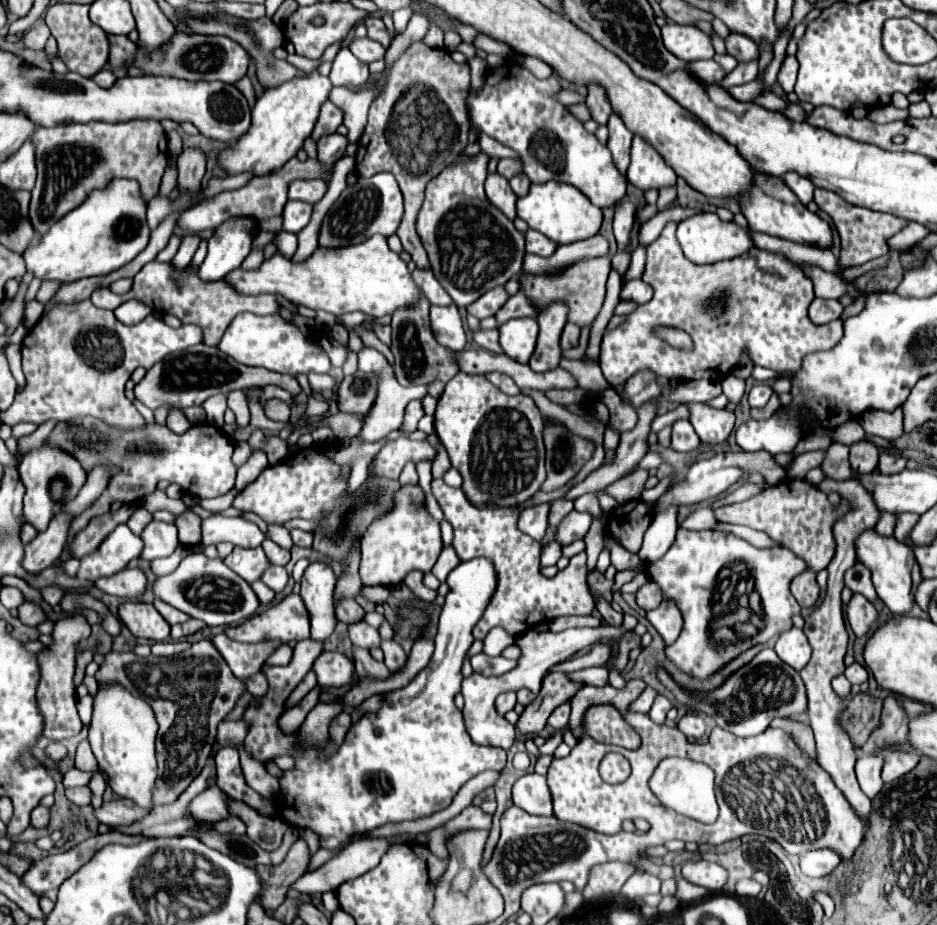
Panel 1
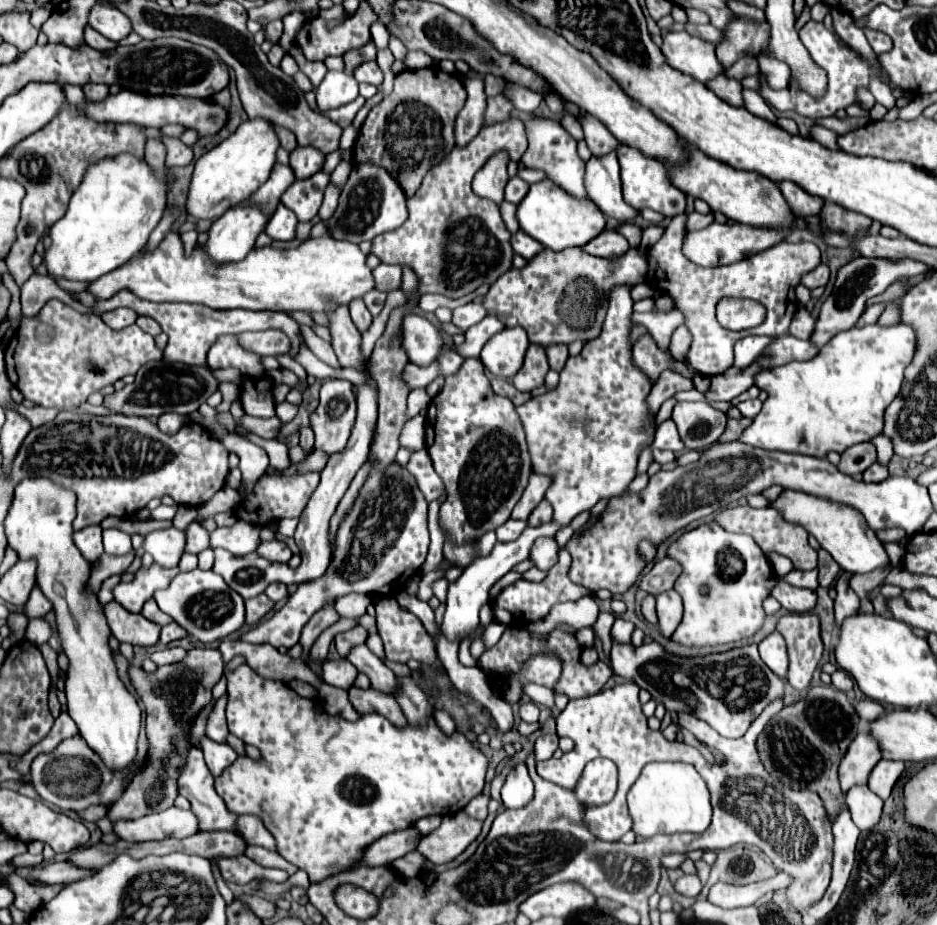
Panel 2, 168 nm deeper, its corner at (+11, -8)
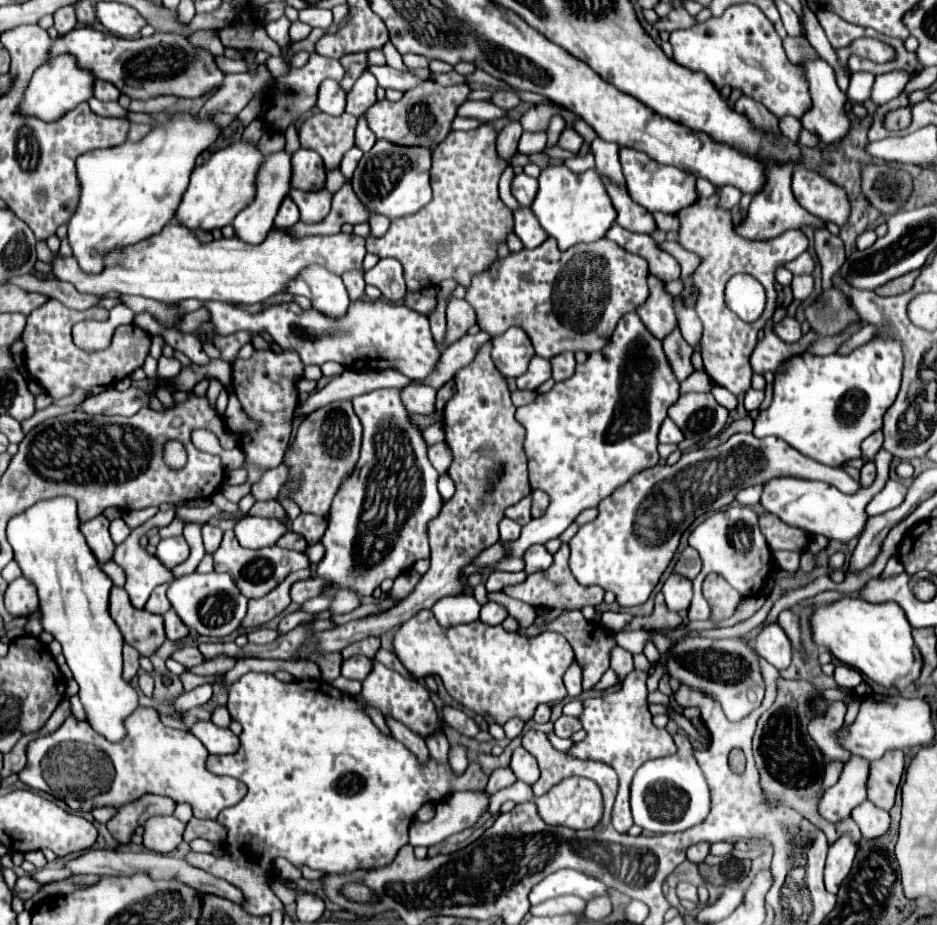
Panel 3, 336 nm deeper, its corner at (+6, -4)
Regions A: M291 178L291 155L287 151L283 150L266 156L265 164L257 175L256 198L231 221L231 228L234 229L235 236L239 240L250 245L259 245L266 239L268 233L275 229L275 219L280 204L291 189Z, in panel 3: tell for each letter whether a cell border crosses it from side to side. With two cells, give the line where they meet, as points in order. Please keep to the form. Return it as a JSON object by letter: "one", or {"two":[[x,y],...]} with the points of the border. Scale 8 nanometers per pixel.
{"A":"one"}

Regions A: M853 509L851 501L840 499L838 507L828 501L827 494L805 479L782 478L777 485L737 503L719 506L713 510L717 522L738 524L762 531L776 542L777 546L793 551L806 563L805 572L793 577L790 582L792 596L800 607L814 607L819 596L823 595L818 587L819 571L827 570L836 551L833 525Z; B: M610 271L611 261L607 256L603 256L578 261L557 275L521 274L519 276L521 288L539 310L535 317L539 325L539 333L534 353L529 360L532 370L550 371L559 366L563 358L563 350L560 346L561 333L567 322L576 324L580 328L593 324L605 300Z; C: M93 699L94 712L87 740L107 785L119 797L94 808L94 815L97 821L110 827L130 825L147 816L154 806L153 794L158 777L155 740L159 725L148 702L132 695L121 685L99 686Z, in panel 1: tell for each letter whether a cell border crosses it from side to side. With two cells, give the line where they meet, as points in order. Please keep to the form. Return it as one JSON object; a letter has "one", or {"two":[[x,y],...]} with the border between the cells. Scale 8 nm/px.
{"A":"one","B":{"two":[[539,311],[549,302],[558,299],[562,300],[568,307],[568,321]]},"C":{"two":[[119,798],[129,799],[147,811]]}}

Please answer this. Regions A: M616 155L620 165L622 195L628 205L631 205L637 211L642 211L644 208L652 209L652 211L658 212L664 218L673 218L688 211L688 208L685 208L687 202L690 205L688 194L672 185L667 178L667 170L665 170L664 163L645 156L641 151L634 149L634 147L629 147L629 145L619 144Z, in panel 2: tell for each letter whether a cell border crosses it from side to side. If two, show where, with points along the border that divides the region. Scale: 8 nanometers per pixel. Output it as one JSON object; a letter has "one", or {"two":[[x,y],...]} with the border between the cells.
{"A":"one"}

